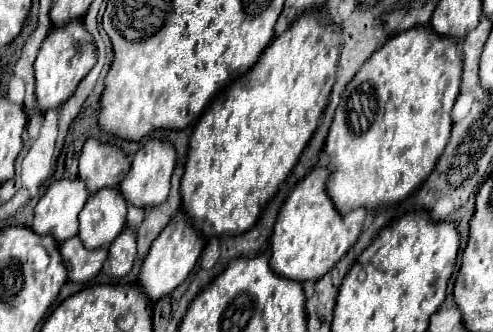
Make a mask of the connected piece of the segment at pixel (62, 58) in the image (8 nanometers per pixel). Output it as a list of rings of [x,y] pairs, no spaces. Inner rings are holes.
[[[70,20],[64,26],[52,28],[52,32],[44,38],[34,62],[38,108],[50,110],[50,108],[62,106],[72,96],[80,80],[92,70],[94,64],[96,64],[96,46],[92,36],[84,28],[82,20]]]

